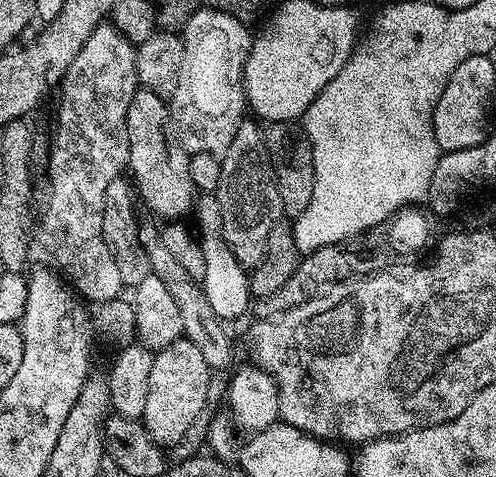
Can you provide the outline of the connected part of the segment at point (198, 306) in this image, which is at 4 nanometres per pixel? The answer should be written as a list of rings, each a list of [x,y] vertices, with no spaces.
[[[144,223],[139,226],[139,233],[140,243],[149,259],[151,272],[158,279],[162,279],[162,283],[166,283],[166,289],[170,291],[170,295],[174,295],[174,303],[178,303],[178,311],[182,315],[183,340],[198,347],[202,359],[206,359],[209,370],[226,368],[232,361],[232,341],[224,330],[227,329],[225,322],[221,321],[218,315],[214,315],[214,311],[210,311],[210,303],[206,303],[203,288],[197,282],[190,280],[186,271],[182,271],[182,266],[170,256],[170,250],[162,247],[160,229]]]

